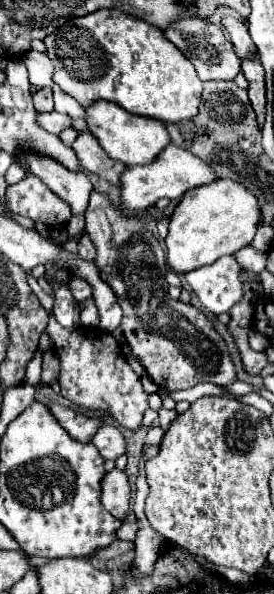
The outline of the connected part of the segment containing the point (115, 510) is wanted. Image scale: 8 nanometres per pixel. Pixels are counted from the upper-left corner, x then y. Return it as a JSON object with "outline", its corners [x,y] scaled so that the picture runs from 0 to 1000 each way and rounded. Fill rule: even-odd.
{"outline":[[[409,790],[372,803],[365,843],[394,864],[409,864],[423,874],[453,874],[453,867],[467,864],[467,843],[474,843],[474,816],[453,793]]]}

